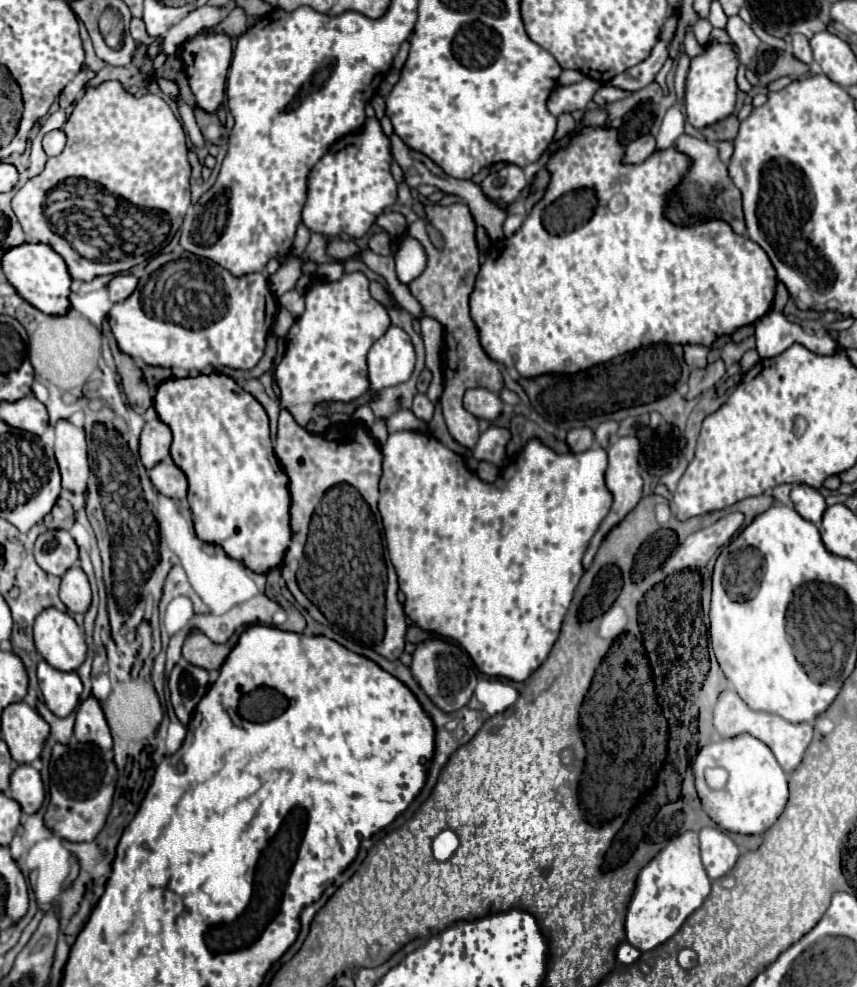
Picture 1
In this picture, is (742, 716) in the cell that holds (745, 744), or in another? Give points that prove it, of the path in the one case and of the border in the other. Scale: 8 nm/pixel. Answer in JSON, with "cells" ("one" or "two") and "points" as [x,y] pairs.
{"cells":"two","points":[[717,738],[727,739],[740,736],[741,734],[751,734],[751,736],[758,738],[771,749],[777,762],[779,762],[781,768],[789,776]]}

